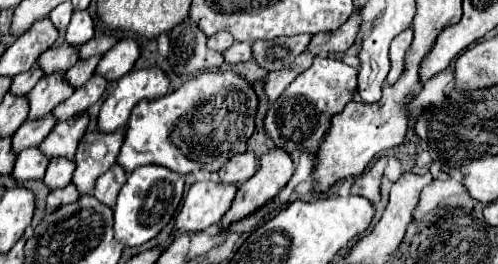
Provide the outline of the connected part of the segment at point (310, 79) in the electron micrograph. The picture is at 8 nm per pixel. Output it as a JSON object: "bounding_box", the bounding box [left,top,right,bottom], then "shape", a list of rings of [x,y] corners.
{"bounding_box":[265,56,358,152],"shape":[[[317,56],[311,68],[301,72],[273,102],[265,118],[265,132],[279,148],[285,148],[289,152],[315,148],[327,134],[331,118],[341,112],[347,102],[353,100],[358,86],[357,74],[357,69],[347,66],[341,60]]]}

